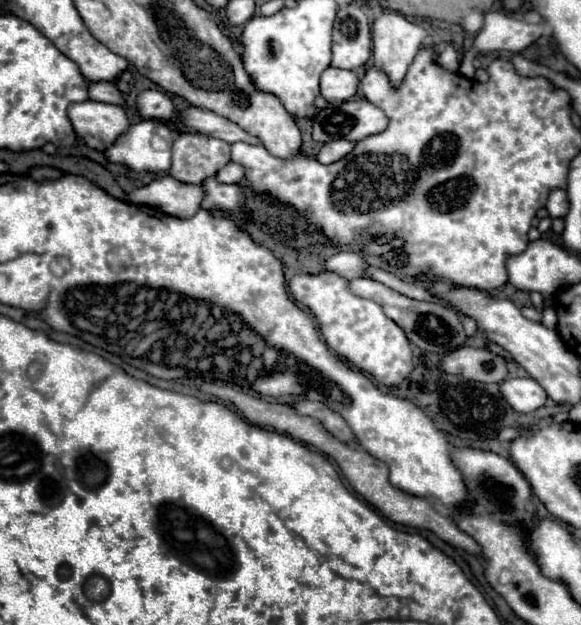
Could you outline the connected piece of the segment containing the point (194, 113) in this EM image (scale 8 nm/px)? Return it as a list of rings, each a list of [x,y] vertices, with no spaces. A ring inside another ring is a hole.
[[[187,107],[179,113],[179,121],[187,131],[195,131],[207,137],[215,137],[221,139],[225,143],[237,143],[237,141],[245,141],[245,143],[253,143],[257,145],[259,139],[255,139],[253,135],[245,133],[239,125],[231,123],[225,117],[215,115],[213,111],[205,111],[199,107]]]

